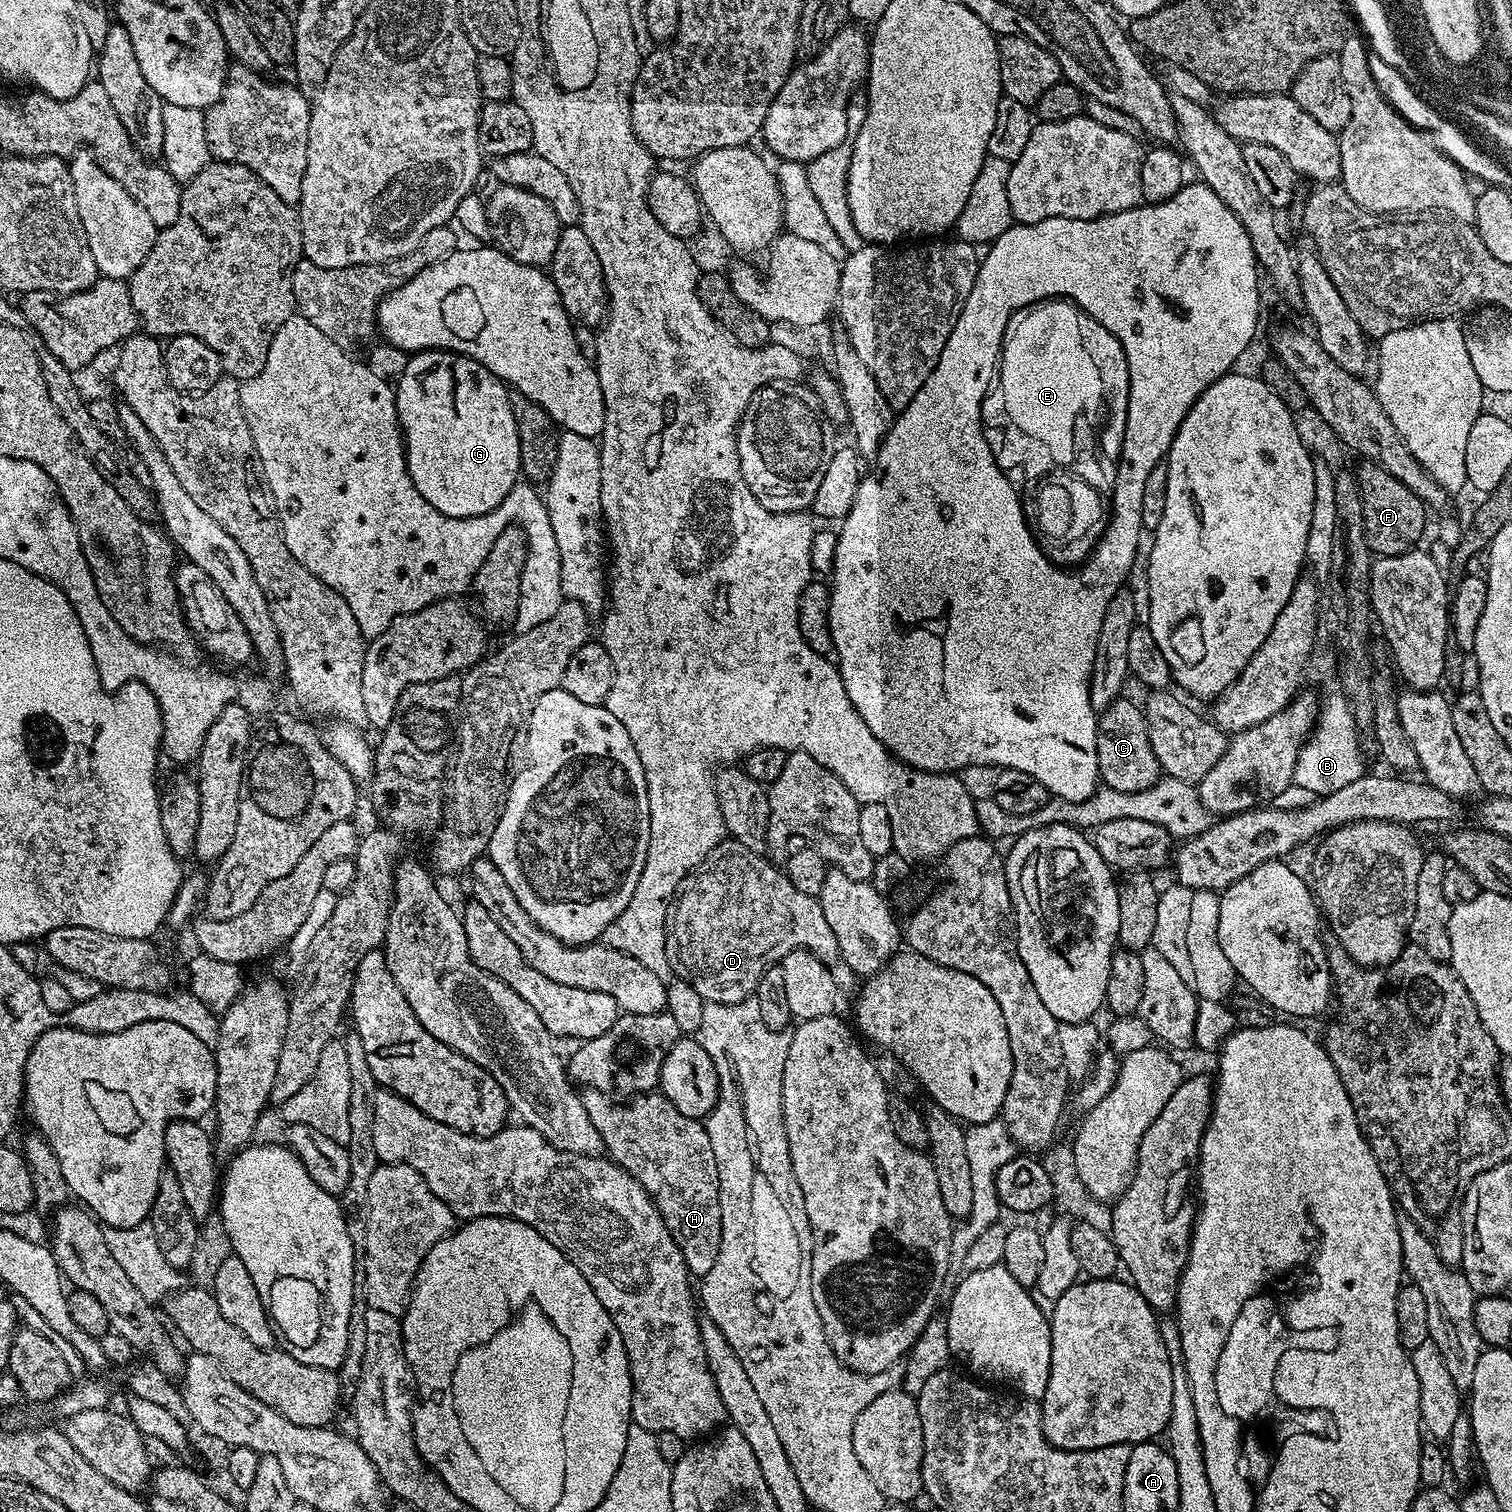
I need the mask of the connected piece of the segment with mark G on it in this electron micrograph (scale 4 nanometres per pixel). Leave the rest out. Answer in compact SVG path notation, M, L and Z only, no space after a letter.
M433 350L430 352L414 352L407 357L404 369L400 372L400 381L395 381L396 389L396 409L400 419L400 430L404 438L404 454L408 458L408 473L418 486L418 494L434 506L442 514L450 518L470 518L471 516L481 516L496 507L505 500L517 487L521 479L520 470L520 447L518 446L518 426L514 426L514 410L510 410L510 398L508 397L509 389L503 380L500 380L486 366L482 366L476 360L471 360L468 356L462 356L458 352L441 352Z

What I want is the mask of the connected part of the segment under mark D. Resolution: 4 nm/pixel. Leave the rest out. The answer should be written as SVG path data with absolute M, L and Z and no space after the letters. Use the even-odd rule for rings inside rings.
M726 838L708 852L694 871L688 872L687 878L682 880L665 907L666 960L673 975L679 980L690 982L705 1003L740 1003L755 993L766 969L783 963L786 954L800 948L812 952L827 966L839 993L855 993L860 978L842 958L834 930L827 923L819 899L795 889L783 869L778 870L762 857L760 852L750 850L737 840Z

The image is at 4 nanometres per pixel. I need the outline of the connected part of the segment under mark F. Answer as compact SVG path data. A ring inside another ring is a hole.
M1368 466L1364 473L1359 473L1358 479L1364 500L1365 538L1371 551L1377 557L1413 551L1424 532L1425 503L1410 486L1402 486L1398 478L1381 468Z

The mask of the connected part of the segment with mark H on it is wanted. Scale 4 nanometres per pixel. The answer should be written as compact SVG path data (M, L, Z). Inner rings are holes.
M584 1088L582 1095L586 1114L590 1114L590 1122L594 1122L594 1130L598 1130L604 1143L604 1152L613 1164L627 1170L646 1190L666 1222L674 1242L678 1242L678 1250L682 1250L689 1273L696 1278L710 1274L722 1242L722 1210L718 1198L718 1162L714 1162L714 1146L710 1146L707 1127L701 1121L686 1118L686 1114L678 1111L678 1106L671 1104L656 1090L637 1094L631 1097L630 1102L617 1102L593 1088Z

